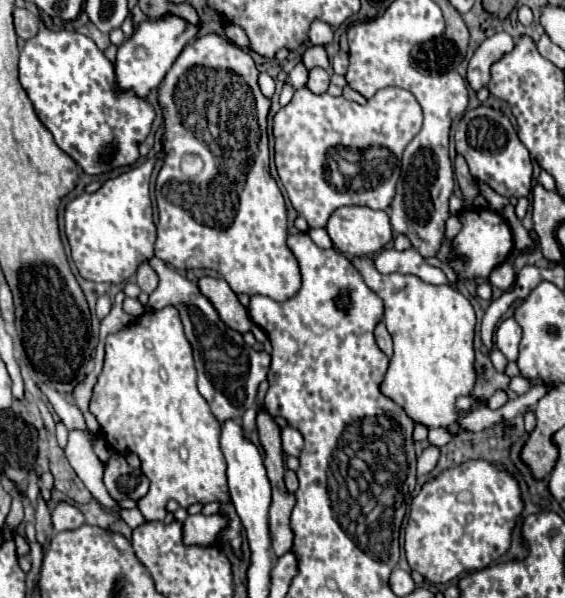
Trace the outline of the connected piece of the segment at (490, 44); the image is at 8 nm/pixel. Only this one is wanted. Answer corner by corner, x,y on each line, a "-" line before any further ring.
499,32
491,38
487,38
477,52
473,54
473,58
469,60
467,66
467,80
469,86
477,92
481,88
485,88
489,84
489,76
491,76
491,66
501,60
503,54
511,52
515,48
513,38
507,32

